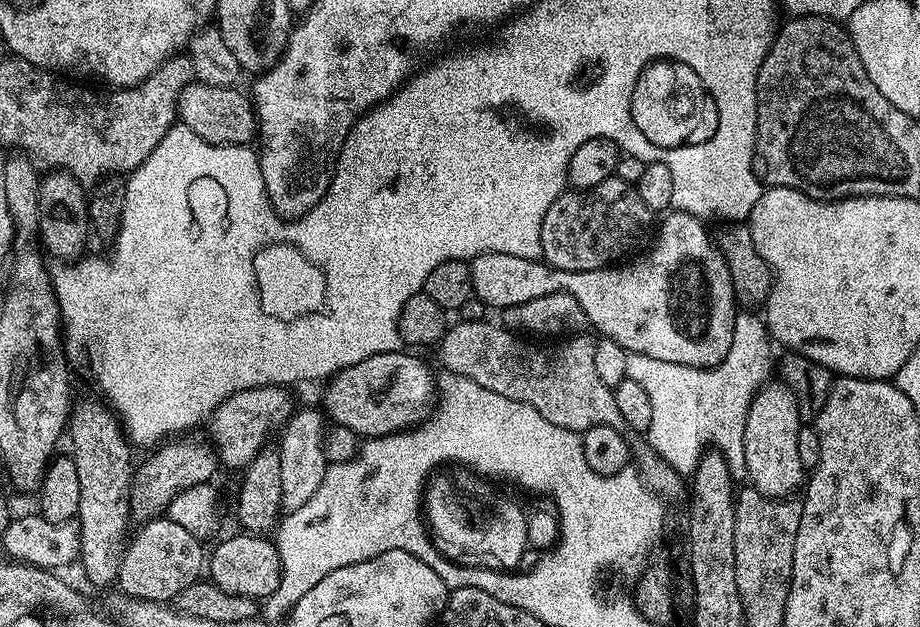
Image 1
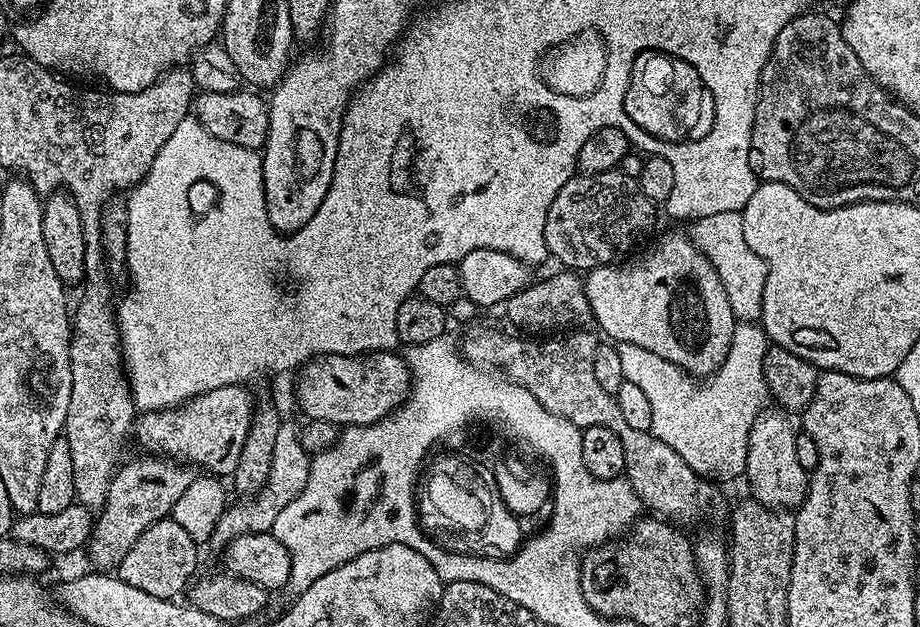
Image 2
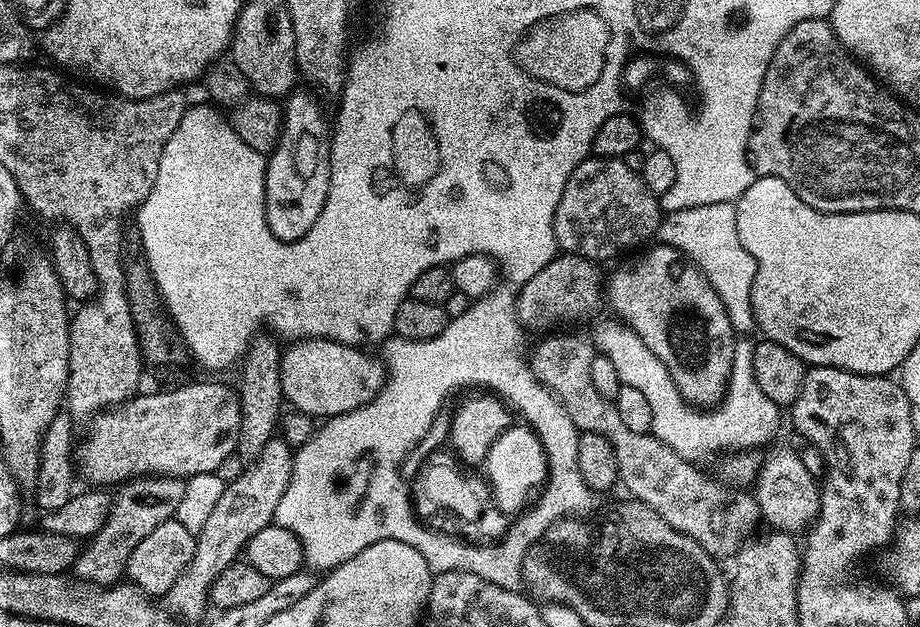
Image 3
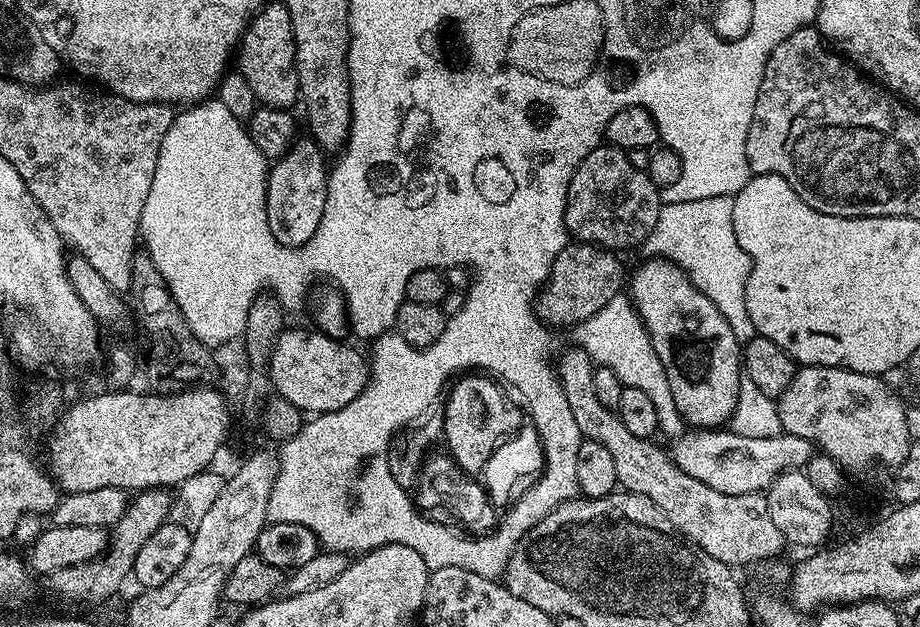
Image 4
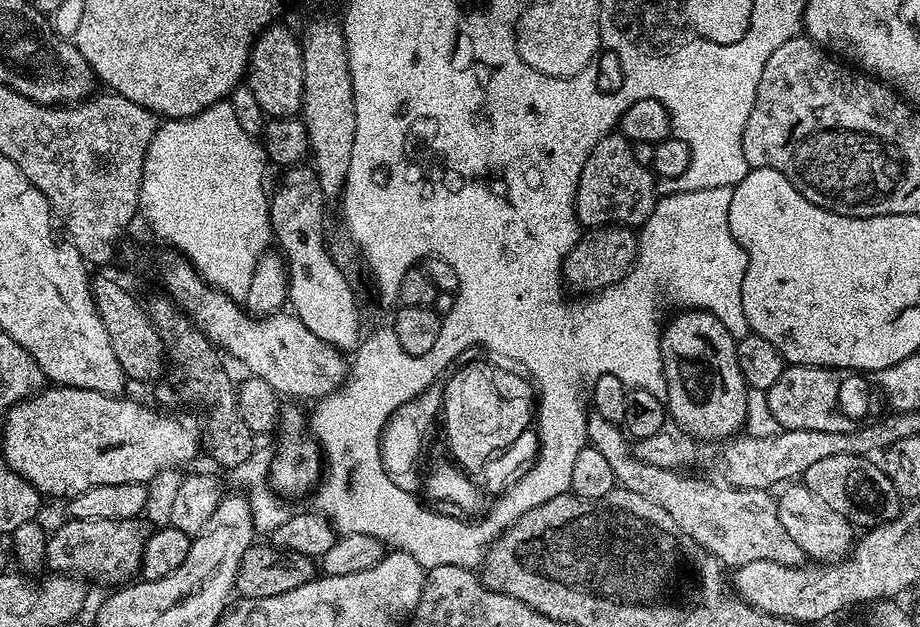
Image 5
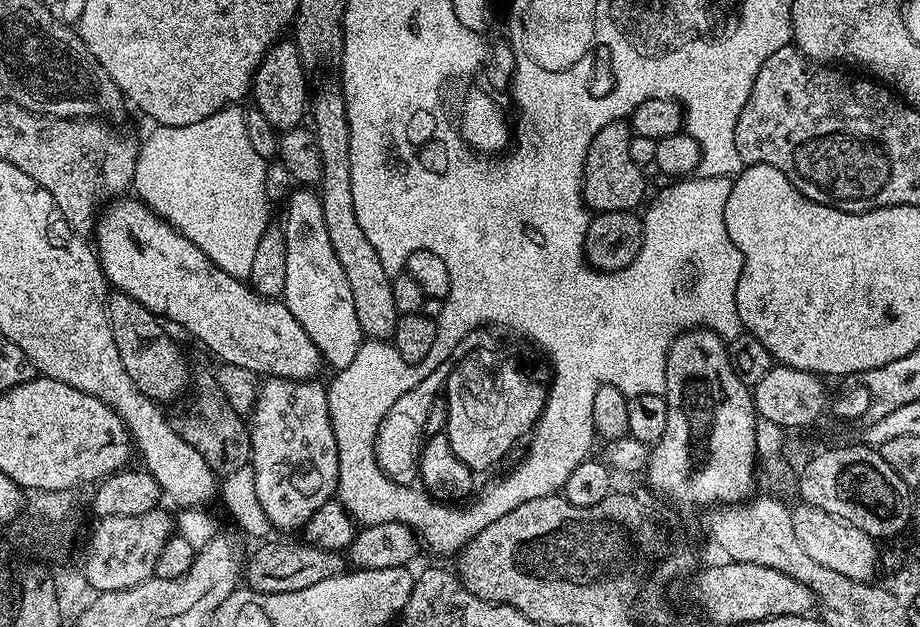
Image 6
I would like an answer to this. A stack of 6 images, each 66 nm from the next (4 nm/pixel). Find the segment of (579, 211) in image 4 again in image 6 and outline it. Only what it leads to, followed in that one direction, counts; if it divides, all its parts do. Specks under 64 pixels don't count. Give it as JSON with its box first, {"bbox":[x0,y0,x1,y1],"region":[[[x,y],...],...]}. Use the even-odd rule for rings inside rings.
{"bbox":[584,119,645,212],"region":[[[623,119],[610,122],[594,134],[590,150],[586,150],[584,167],[588,170],[588,199],[598,212],[624,212],[639,209],[645,203],[645,169],[630,158],[630,142],[633,138],[631,127]]]}

